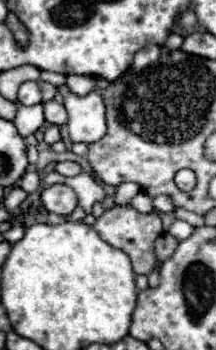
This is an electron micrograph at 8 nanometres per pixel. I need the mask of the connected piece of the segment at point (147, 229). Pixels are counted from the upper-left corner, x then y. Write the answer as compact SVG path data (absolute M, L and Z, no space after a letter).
M114 205L112 209L106 209L94 223L94 229L100 233L100 237L110 243L112 247L122 249L130 261L132 261L132 269L136 275L148 275L156 265L156 253L154 253L154 241L158 235L164 233L162 229L162 221L160 215L156 211L150 213L138 213L136 209L128 207L128 205Z

